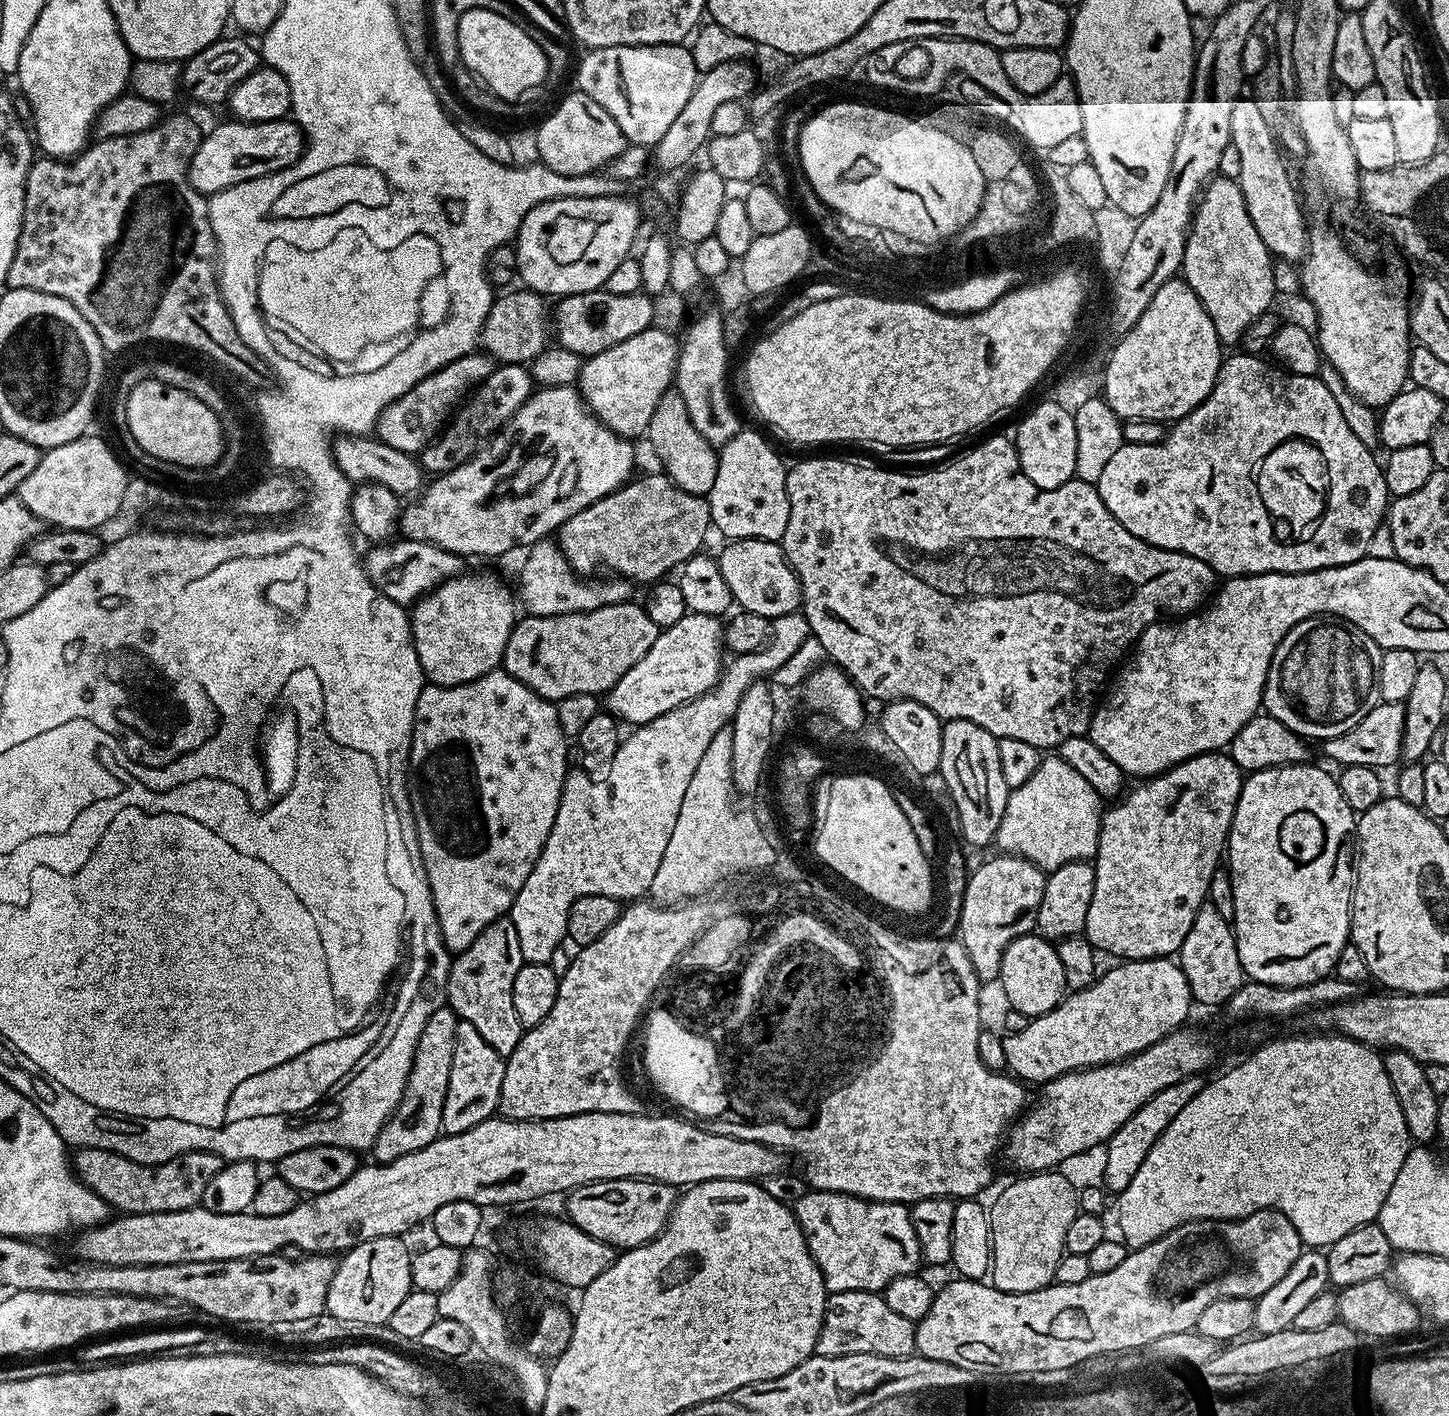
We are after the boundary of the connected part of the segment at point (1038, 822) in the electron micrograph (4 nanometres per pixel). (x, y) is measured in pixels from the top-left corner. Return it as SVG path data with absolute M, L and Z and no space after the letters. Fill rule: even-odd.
M1059 755L1041 759L1038 770L1022 786L1011 789L1006 802L1006 814L996 831L995 847L1001 853L1021 856L1038 867L1051 870L1075 860L1091 861L1098 850L1102 798L1074 770L1066 766Z

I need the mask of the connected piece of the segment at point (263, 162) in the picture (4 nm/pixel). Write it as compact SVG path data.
M228 118L200 141L194 158L188 163L188 177L194 190L210 197L235 184L250 182L288 168L300 160L306 147L306 137L300 125L291 118L270 122L246 122Z

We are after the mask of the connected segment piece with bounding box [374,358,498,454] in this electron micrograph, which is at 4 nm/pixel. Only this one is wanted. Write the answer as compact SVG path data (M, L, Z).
M465 358L450 362L445 368L439 368L434 374L422 378L402 398L390 402L376 419L375 435L386 446L394 446L394 450L402 450L418 454L427 444L431 444L442 429L447 425L450 417L460 407L462 401L490 374L496 367L497 361L491 358L472 360Z

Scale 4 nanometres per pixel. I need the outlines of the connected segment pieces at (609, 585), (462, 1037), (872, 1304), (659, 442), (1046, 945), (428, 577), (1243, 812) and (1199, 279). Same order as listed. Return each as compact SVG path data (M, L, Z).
M545 538L527 549L528 557L520 568L520 592L518 588L518 600L523 611L530 616L557 616L558 614L578 614L598 610L602 606L614 606L615 604L627 604L633 599L633 581L623 578L608 578L612 580L596 580L600 578L581 578L572 568L568 559L562 554L559 543Z
M461 1020L458 1022L458 1034L454 1044L454 1063L450 1066L450 1086L446 1090L446 1102L442 1110L442 1129L447 1135L462 1134L466 1130L470 1130L474 1126L478 1126L484 1120L493 1119L494 1113L500 1106L500 1091L502 1090L502 1074L504 1073L505 1057L498 1054L498 1050L494 1050L494 1046L490 1046L490 1042L486 1042L486 1038L482 1038L482 1034L478 1034L478 1030L474 1030L474 1026L470 1026L470 1022Z
M834 1292L829 1295L828 1309L818 1334L816 1352L821 1356L842 1354L882 1354L883 1356L910 1356L916 1352L916 1324L902 1318L895 1310L886 1306L883 1295L878 1292Z
M670 390L658 398L658 406L654 406L654 414L648 423L646 440L652 443L664 467L661 468L663 475L670 477L682 490L707 497L710 486L714 486L714 474L718 474L718 452L713 444L702 438L702 434L698 434L698 430L694 430L694 422L690 422L690 410L686 410L686 402L680 392Z
M1039 934L1020 936L1002 954L1002 966L998 985L1008 999L1007 1007L1029 1018L1041 1016L1054 1010L1064 1001L1068 983L1066 974L1062 974L1062 962L1056 953L1053 941L1045 940Z
M396 538L369 548L372 549L369 550L368 557L365 555L362 560L364 573L370 577L379 592L386 594L386 598L396 604L411 606L451 576L461 575L462 572L461 557L421 540Z
M1312 763L1283 764L1281 768L1263 768L1251 773L1240 788L1238 806L1234 810L1232 825L1228 831L1226 871L1234 886L1234 918L1231 923L1234 925L1238 958L1244 967L1245 977L1258 984L1297 988L1318 982L1332 972L1334 962L1338 962L1338 954L1342 954L1342 946L1350 940L1354 887L1354 833L1357 817L1352 808L1346 806L1346 798L1342 798L1342 790L1336 784L1336 776Z
M1223 178L1209 180L1204 191L1200 193L1196 210L1192 214L1192 227L1188 229L1188 241L1184 247L1182 278L1190 286L1190 290L1194 290L1198 302L1202 302L1206 314L1210 314L1210 322L1214 322L1214 330L1221 345L1239 345L1247 327L1273 307L1272 296L1277 295L1272 273L1273 263L1274 257L1268 251L1266 242L1258 238L1258 230L1254 230L1254 222L1250 222L1250 214L1246 210L1239 183Z

